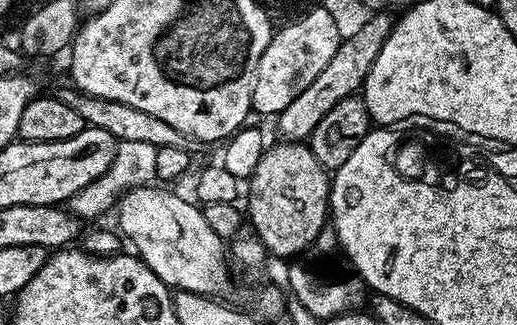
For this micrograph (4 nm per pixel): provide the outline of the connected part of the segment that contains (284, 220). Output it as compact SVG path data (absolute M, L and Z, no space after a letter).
M277 142L278 144L272 145L272 143L265 149L262 157L259 160L259 164L255 168L255 172L251 174L248 179L248 192L250 188L250 212L248 208L248 220L250 220L254 226L252 228L253 233L262 241L262 244L266 247L267 253L271 257L274 256L294 256L290 258L298 258L303 255L313 245L314 239L320 235L321 232L327 227L328 217L330 216L330 186L332 183L332 176L326 167L321 164L310 149L309 143L306 142Z

